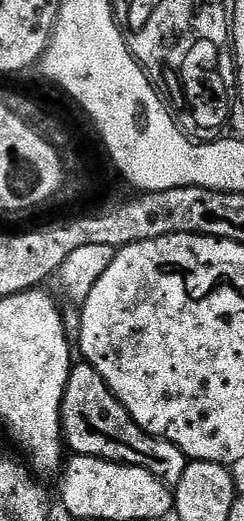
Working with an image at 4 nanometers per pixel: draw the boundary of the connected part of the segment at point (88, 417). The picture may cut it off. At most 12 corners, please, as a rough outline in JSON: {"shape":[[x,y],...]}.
{"shape":[[91,364],[68,376],[62,440],[77,456],[175,486],[184,451],[152,436]]}

